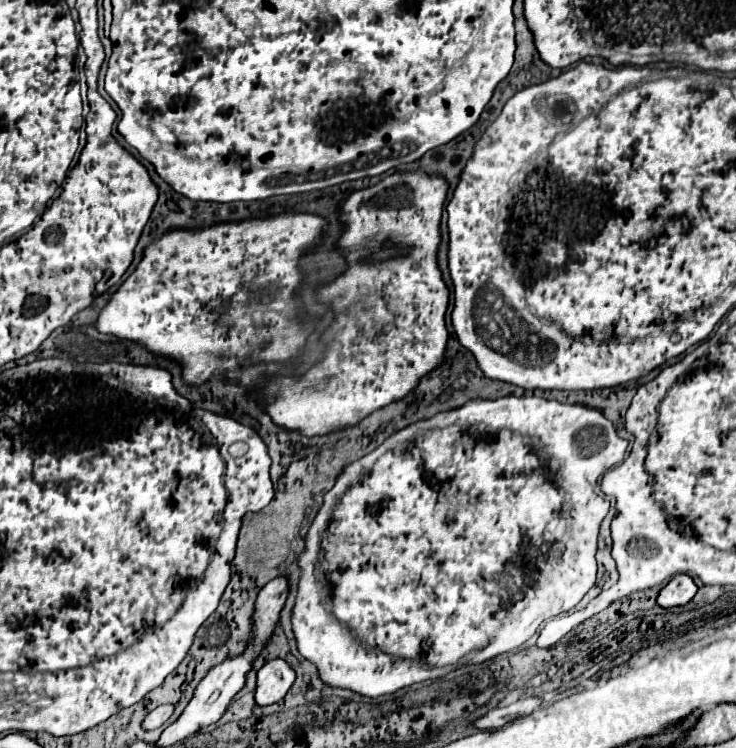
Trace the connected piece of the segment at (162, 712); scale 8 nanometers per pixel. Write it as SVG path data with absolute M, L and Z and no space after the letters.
M159 705L157 709L153 709L153 711L145 717L143 729L145 729L145 731L151 731L151 729L161 727L161 725L171 717L171 713L173 713L173 705Z

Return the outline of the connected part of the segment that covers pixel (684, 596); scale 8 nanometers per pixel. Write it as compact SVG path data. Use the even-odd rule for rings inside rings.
M677 575L673 577L659 593L657 603L661 607L679 607L689 603L697 593L697 585L689 575Z

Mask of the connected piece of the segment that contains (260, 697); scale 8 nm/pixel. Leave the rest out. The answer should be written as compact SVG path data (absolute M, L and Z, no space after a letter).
M271 659L257 671L257 705L273 705L285 697L295 681L295 671L285 659Z

